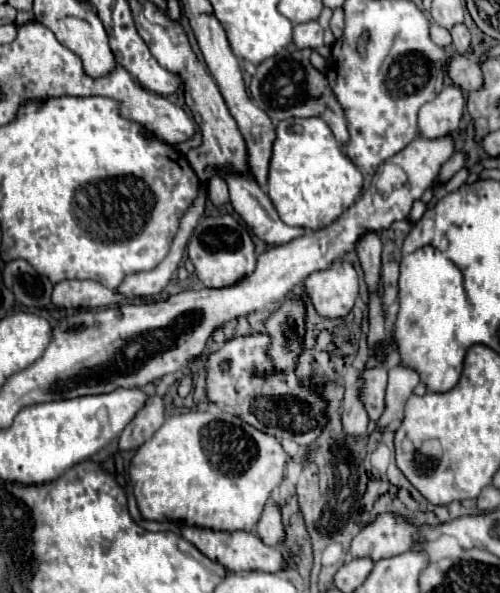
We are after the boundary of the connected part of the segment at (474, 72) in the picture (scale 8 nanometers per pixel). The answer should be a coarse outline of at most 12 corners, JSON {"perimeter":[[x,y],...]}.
{"perimeter":[[467,56],[449,60],[449,76],[465,92],[483,86],[479,62]]}

